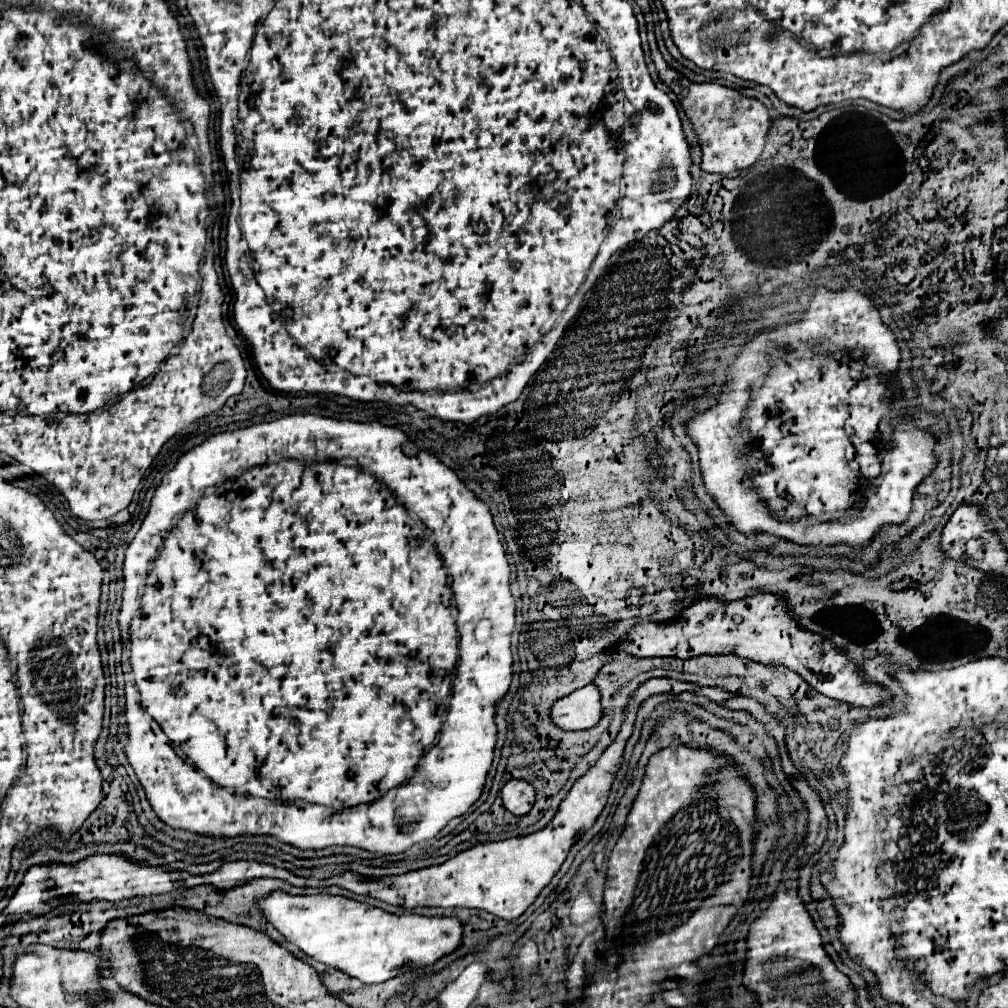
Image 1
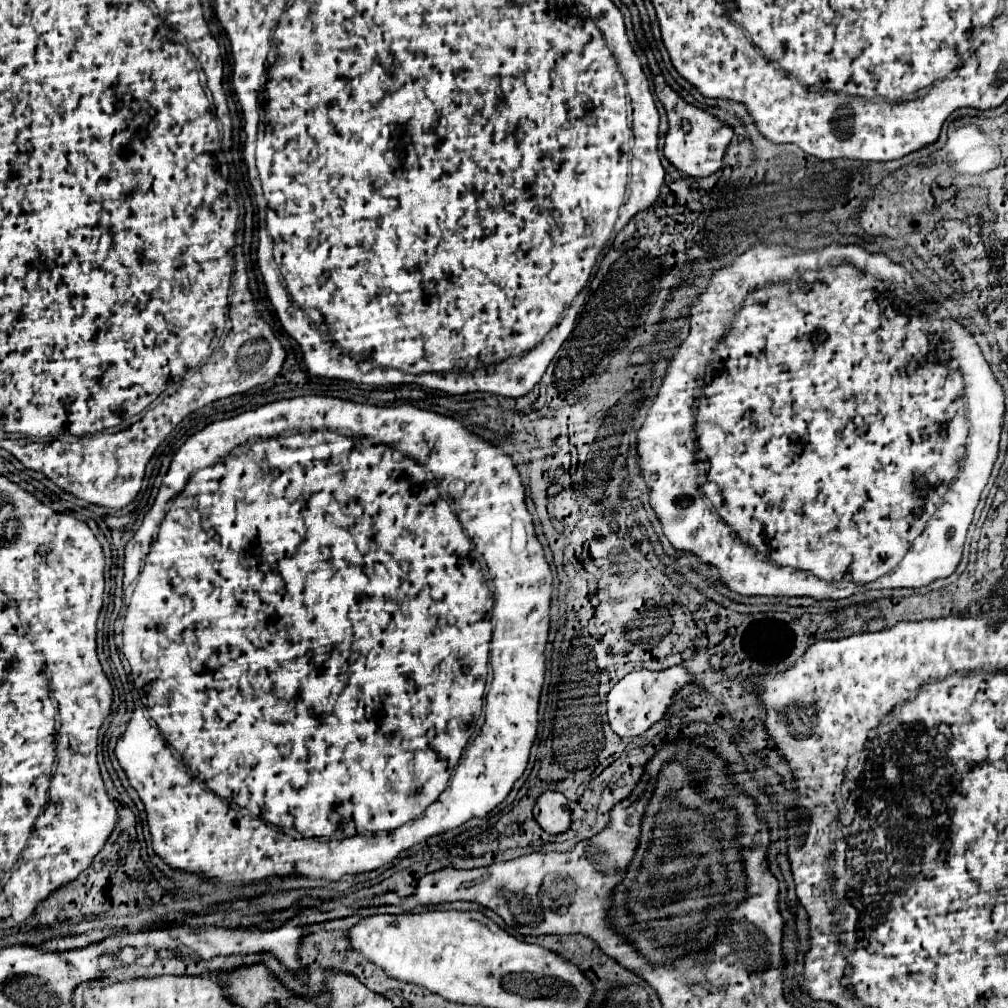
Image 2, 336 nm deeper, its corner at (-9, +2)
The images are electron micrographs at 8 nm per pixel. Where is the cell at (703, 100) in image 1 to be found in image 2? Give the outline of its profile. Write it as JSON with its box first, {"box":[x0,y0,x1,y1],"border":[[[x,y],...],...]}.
{"box":[655,70,733,178],"border":[[[655,70],[655,76],[659,80],[655,80],[655,94],[661,100],[661,104],[667,110],[667,120],[669,120],[669,132],[665,138],[665,158],[679,168],[681,172],[685,172],[687,176],[695,176],[695,178],[707,178],[711,174],[715,174],[725,158],[725,152],[729,148],[729,142],[733,138],[733,128],[727,126],[725,122],[721,122],[719,118],[715,118],[713,114],[709,114],[707,110],[701,110],[693,104],[687,104],[675,90],[671,90],[671,86],[667,86],[667,82],[663,80],[661,70]]]}

